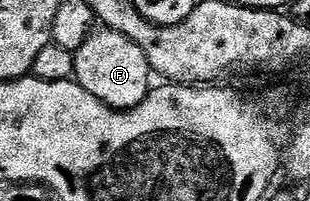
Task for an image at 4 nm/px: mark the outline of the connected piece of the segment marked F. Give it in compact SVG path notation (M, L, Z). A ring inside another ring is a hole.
M96 28L79 49L74 50L75 72L73 80L93 99L101 99L111 109L132 109L137 107L147 97L152 88L153 74L151 65L145 59L141 47L125 39L125 35L117 35L112 29Z

